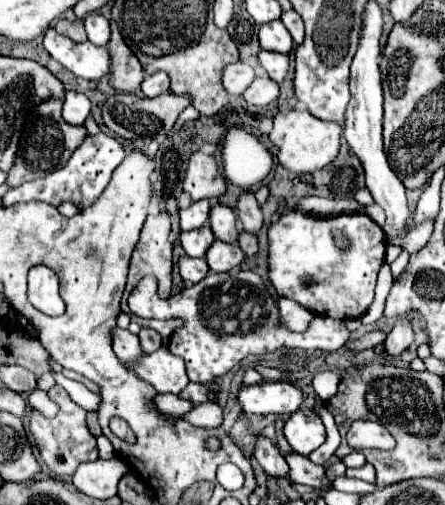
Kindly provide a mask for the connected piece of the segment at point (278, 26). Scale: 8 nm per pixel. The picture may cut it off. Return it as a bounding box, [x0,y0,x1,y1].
[258,20,294,54]

